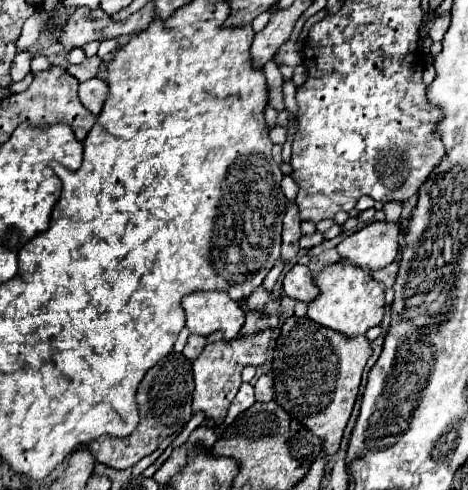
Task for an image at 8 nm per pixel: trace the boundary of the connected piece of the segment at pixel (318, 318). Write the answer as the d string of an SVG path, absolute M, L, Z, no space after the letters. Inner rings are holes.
M334 263L322 269L320 275L316 275L316 285L320 289L320 297L316 297L308 305L308 317L316 323L322 323L324 327L336 329L348 337L364 335L370 327L380 325L384 319L384 283L374 281L372 275L356 265L350 263Z

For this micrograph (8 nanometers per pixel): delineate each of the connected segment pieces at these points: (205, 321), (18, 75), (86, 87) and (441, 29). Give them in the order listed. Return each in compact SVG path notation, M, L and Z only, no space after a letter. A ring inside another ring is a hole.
M196 291L182 299L186 311L186 327L208 337L214 331L224 331L226 339L234 339L244 325L244 311L226 291Z
M22 51L16 55L12 65L12 81L22 81L30 73L30 59L32 55L28 51Z
M94 77L90 81L80 83L80 101L92 115L98 115L102 111L106 95L108 95L108 85L102 79Z
M450 13L438 15L434 19L434 23L430 25L430 37L432 37L432 41L442 41L444 33L448 31L448 25L450 25Z

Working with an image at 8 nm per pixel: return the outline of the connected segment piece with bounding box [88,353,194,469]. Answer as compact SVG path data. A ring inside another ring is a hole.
M170 353L166 359L160 359L142 379L138 387L138 409L140 409L140 425L127 437L117 438L103 435L94 439L88 449L96 457L96 461L114 467L128 469L138 463L142 457L150 455L158 449L158 445L168 437L174 425L184 425L192 417L192 393L194 393L194 377L192 377L192 361L180 353Z

